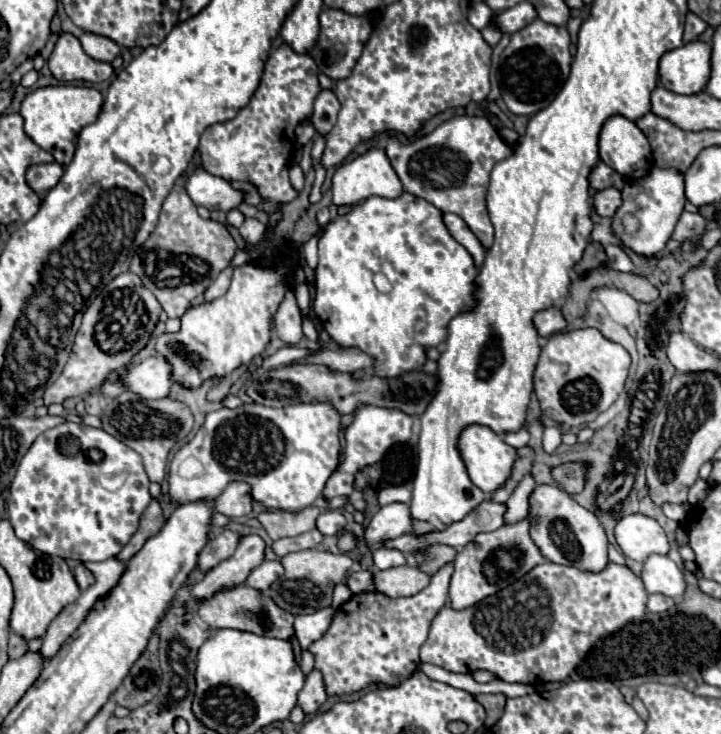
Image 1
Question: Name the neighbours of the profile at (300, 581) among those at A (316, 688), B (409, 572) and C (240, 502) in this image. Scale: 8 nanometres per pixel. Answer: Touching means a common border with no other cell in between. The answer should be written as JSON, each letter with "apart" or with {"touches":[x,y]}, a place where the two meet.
{"A":"apart","B":"apart","C":"apart"}

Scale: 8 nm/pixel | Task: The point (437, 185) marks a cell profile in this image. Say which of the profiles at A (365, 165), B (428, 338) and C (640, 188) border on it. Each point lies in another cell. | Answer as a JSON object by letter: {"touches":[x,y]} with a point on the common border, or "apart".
{"A":{"touches":[394,170]},"B":{"touches":[425,200]},"C":"apart"}

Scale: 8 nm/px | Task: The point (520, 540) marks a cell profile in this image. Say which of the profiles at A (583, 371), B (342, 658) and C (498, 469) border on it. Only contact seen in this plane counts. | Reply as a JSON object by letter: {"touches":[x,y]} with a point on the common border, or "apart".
{"A":"apart","B":{"touches":[449,583]},"C":"apart"}

